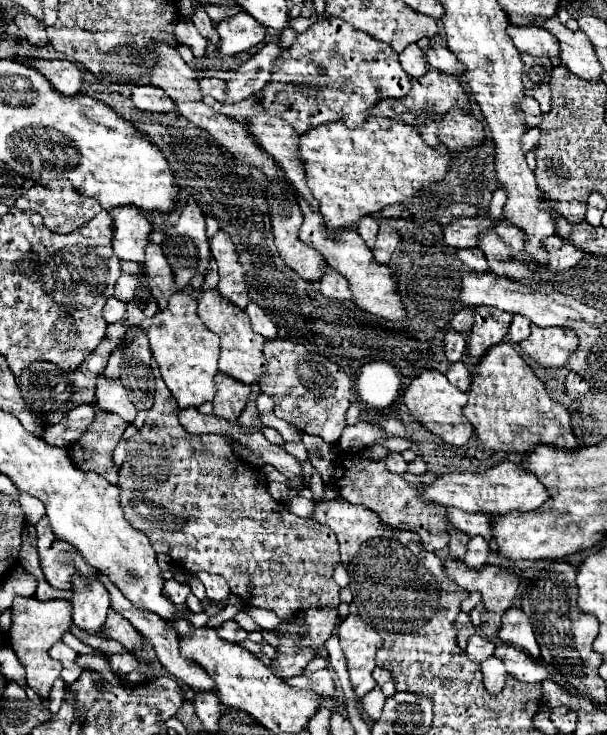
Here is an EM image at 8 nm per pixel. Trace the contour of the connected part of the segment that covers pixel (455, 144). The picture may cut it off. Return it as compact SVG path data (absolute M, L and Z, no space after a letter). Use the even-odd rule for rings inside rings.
M459 108L449 110L447 114L443 114L443 118L431 124L417 126L417 130L427 144L431 146L445 144L451 150L477 146L485 138L481 122L473 114Z

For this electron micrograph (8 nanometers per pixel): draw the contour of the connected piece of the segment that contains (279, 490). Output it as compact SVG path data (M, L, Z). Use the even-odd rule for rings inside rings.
M271 482L271 486L269 486L269 494L275 498L275 500L279 500L279 502L287 502L289 500L289 486L287 484L281 484L281 482Z

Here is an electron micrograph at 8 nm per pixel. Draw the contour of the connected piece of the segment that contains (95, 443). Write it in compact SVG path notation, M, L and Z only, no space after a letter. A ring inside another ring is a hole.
M91 402L91 408L95 410L95 420L85 432L81 432L81 438L67 448L69 456L79 470L97 472L107 482L117 484L119 468L113 462L113 450L123 438L127 422L123 422L119 414L99 410L95 402Z

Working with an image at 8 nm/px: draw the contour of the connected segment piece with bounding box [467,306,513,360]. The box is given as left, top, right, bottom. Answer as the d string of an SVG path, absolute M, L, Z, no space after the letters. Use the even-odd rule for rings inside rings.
M479 306L477 308L475 322L471 328L471 340L469 340L469 356L471 358L481 358L493 344L501 342L507 336L509 324L513 314L495 310L491 306Z

